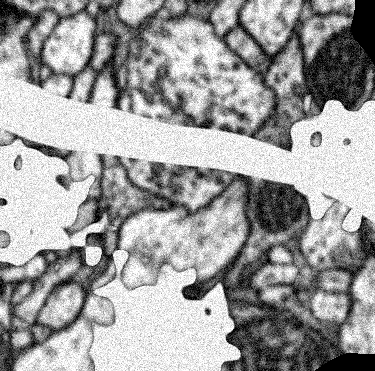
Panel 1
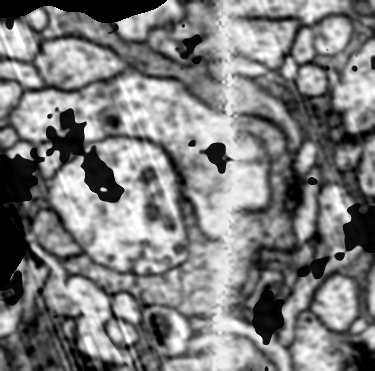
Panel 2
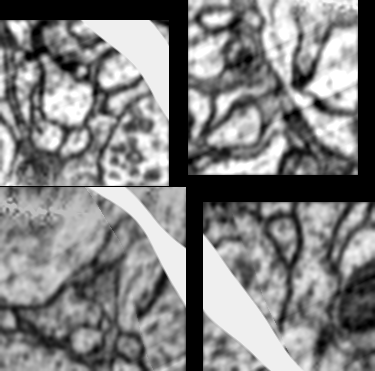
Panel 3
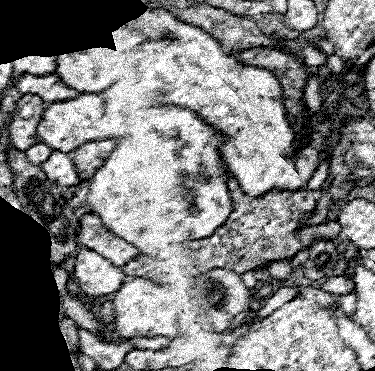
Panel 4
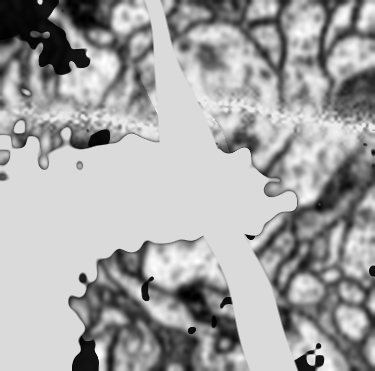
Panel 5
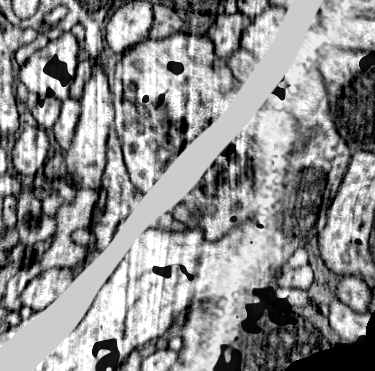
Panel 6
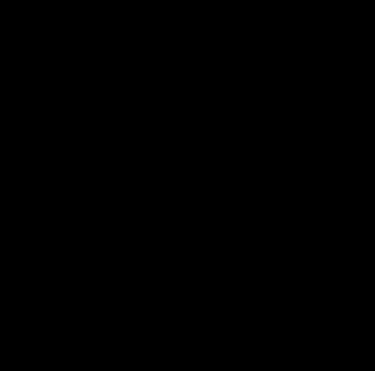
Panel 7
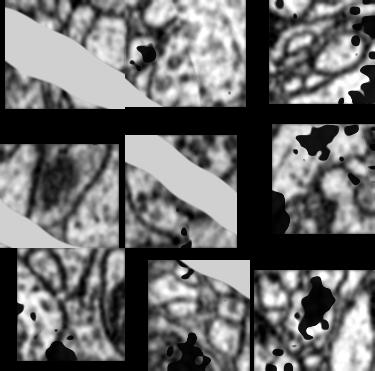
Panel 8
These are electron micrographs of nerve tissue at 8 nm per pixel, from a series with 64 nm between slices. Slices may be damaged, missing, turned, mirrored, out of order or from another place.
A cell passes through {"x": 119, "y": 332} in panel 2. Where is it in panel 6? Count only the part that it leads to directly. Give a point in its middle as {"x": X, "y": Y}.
{"x": 47, "y": 111}

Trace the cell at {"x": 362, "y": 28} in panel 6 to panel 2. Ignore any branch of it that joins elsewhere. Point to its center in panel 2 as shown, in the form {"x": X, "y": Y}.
{"x": 13, "y": 39}

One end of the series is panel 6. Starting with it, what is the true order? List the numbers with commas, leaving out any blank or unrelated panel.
6, 1, 8, 3, 5, 4, 2

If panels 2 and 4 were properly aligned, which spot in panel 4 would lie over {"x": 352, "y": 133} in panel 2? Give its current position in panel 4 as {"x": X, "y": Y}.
{"x": 356, "y": 54}

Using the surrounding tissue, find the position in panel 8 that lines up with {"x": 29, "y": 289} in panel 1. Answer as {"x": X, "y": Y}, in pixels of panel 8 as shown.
{"x": 309, "y": 35}

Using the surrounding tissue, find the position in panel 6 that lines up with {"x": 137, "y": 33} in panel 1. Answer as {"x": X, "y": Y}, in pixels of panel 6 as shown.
{"x": 123, "y": 53}

